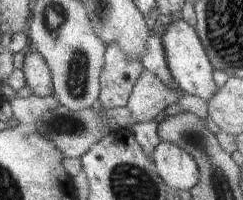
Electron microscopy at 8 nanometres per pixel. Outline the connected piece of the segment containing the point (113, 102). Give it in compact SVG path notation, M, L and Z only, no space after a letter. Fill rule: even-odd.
M110 43L99 75L101 105L108 109L126 106L134 84L145 69L138 59L128 59L118 43Z

